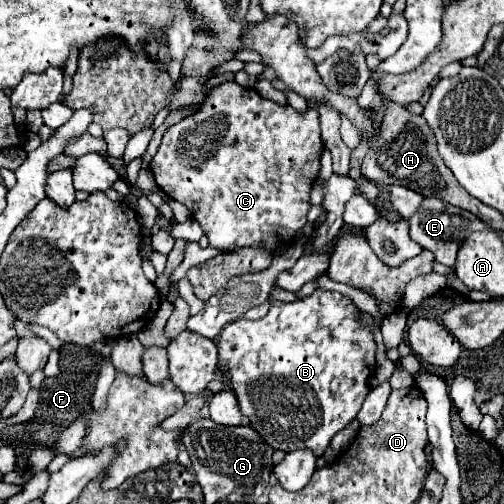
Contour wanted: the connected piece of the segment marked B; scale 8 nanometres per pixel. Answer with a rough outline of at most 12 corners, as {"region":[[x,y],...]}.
{"region":[[341,292],[227,324],[219,368],[267,444],[323,456],[375,336]]}

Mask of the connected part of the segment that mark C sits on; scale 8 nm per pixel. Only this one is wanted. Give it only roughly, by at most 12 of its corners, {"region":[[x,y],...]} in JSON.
{"region":[[229,80],[149,170],[211,246],[293,242],[323,140]]}

